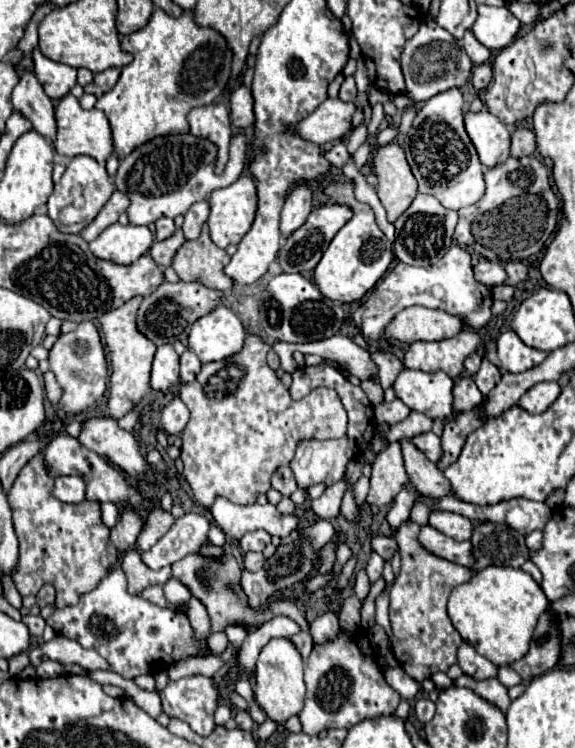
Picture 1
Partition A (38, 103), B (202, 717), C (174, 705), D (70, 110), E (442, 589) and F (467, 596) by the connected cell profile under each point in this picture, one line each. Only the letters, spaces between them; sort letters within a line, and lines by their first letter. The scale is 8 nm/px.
A
B C
D
E
F

